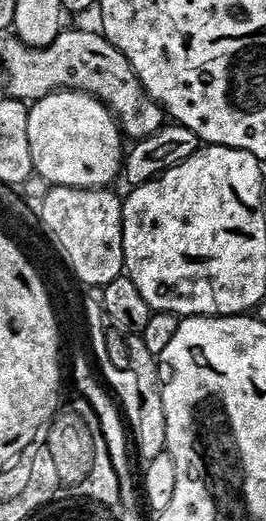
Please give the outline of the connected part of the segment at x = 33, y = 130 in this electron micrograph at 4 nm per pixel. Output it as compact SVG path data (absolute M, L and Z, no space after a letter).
M50 92L45 98L34 101L28 107L29 154L36 177L48 180L48 185L77 186L78 188L101 188L110 185L114 176L120 175L125 155L125 137L119 131L115 116L95 96L88 92Z

